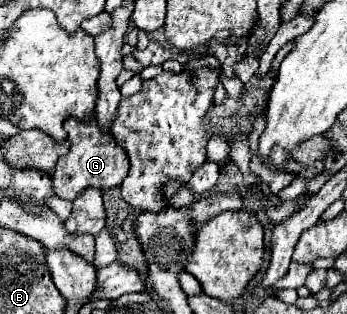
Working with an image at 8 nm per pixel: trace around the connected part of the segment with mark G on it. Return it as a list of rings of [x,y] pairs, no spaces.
[[[92,113],[92,119],[68,117],[64,123],[64,129],[68,131],[70,151],[56,161],[56,169],[52,175],[52,185],[56,187],[56,197],[74,201],[76,195],[82,193],[86,187],[98,187],[98,189],[106,191],[124,181],[124,177],[128,175],[128,167],[130,167],[128,155],[114,141],[110,131],[100,131],[100,125],[96,123],[96,113]]]

